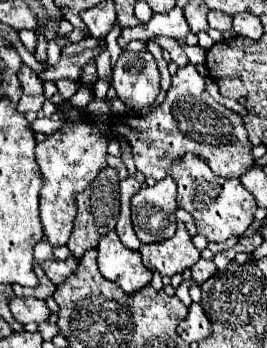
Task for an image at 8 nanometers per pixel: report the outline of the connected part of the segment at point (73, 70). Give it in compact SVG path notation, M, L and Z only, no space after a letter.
M101 43L99 47L95 49L85 49L77 55L63 55L61 53L61 59L57 65L53 67L45 67L41 73L39 73L39 79L41 81L57 81L57 79L73 79L73 81L79 81L79 73L81 73L81 67L85 63L89 63L89 59L97 59L101 47L105 47L105 43Z

